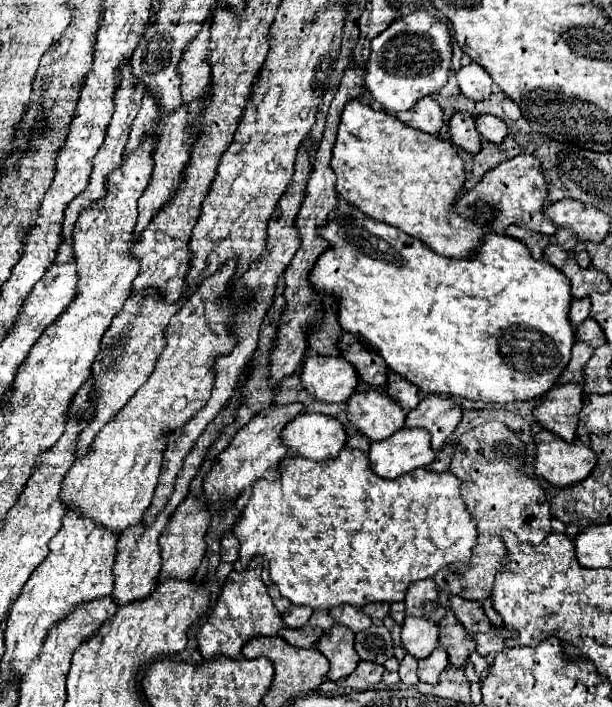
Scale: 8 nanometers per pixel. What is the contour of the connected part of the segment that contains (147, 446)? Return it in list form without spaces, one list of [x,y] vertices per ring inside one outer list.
[[[228,262],[216,274],[208,276],[180,312],[172,316],[164,328],[164,352],[158,356],[148,382],[140,386],[126,406],[98,432],[92,454],[76,460],[68,470],[60,490],[66,512],[88,516],[116,536],[122,536],[126,528],[142,522],[158,484],[168,434],[186,424],[188,418],[204,406],[214,382],[212,364],[216,356],[226,354],[236,344],[226,330],[228,322],[232,322],[232,310],[228,308],[228,300],[224,300],[224,304],[220,302],[222,294],[230,294],[228,280],[232,282],[234,268],[236,262]]]

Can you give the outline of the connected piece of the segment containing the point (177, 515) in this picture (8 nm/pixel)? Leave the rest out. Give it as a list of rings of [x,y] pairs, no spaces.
[[[188,496],[176,510],[174,514],[170,516],[168,520],[168,526],[164,528],[158,544],[162,548],[162,568],[160,568],[160,574],[158,574],[158,582],[164,582],[168,578],[176,578],[176,580],[188,580],[196,574],[198,566],[202,564],[202,558],[204,558],[204,550],[206,550],[206,544],[204,544],[204,534],[206,534],[206,528],[208,528],[208,522],[210,522],[210,514],[204,506],[202,500],[194,498],[194,496]]]

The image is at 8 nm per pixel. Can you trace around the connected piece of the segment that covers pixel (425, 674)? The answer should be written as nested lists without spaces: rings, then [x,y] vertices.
[[[436,648],[428,658],[418,660],[418,678],[420,678],[420,682],[436,684],[440,672],[446,666],[448,666],[448,654],[444,652],[444,648]]]

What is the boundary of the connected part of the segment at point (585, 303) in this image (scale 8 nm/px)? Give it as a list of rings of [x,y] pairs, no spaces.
[[[590,298],[572,300],[572,304],[570,304],[570,322],[574,326],[578,326],[582,320],[586,320],[588,314],[590,314]]]

